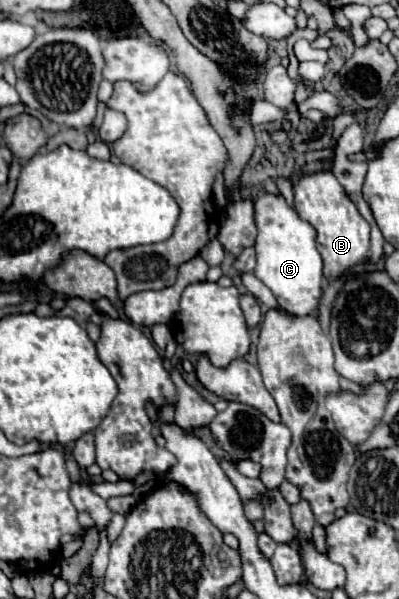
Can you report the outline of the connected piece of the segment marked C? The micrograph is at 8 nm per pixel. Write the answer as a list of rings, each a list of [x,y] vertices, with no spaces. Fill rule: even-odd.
[[[259,194],[255,200],[255,224],[257,224],[257,266],[255,276],[275,294],[279,306],[291,314],[307,316],[317,312],[323,282],[323,260],[315,244],[315,228],[299,218],[293,206],[285,202],[281,194]]]

